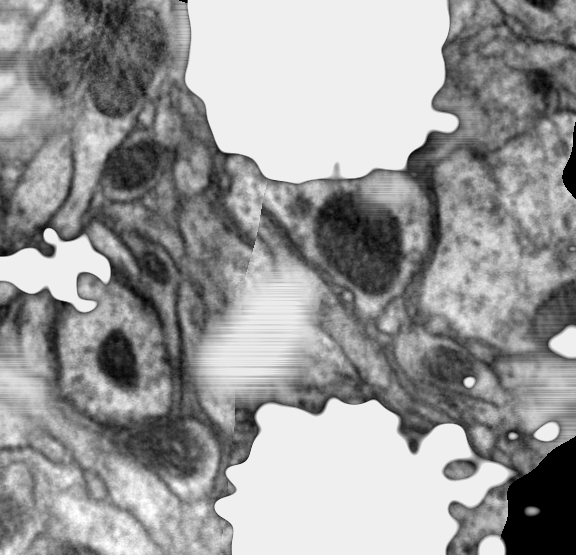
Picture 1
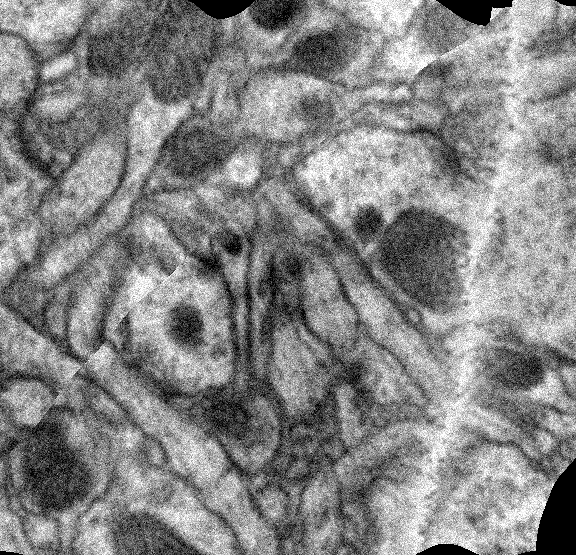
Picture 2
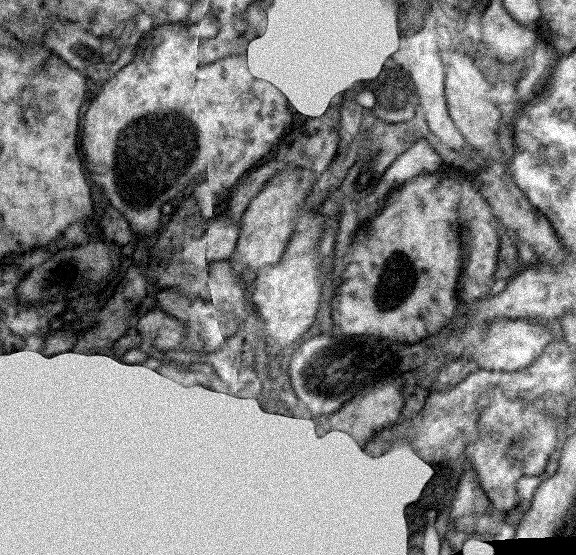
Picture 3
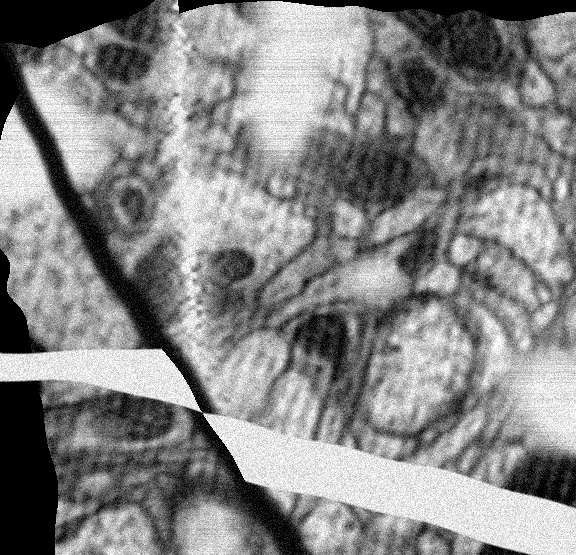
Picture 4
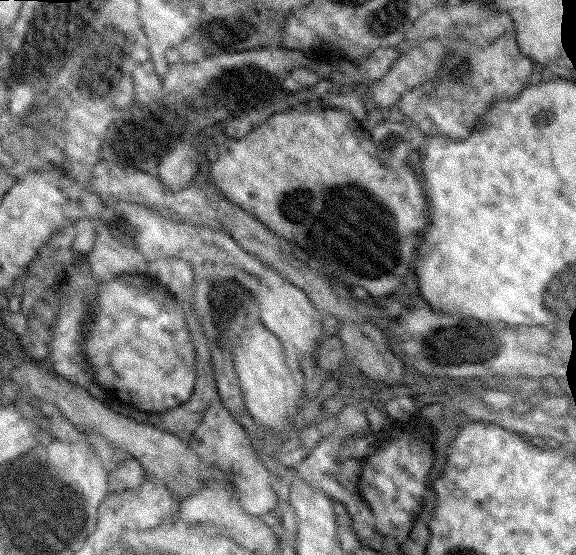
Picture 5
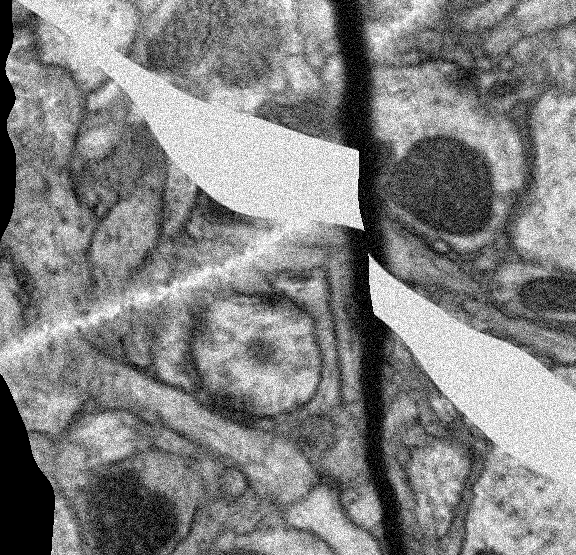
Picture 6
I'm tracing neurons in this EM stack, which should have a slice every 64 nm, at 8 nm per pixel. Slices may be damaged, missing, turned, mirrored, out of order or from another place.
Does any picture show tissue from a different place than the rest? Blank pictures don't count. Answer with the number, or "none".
none

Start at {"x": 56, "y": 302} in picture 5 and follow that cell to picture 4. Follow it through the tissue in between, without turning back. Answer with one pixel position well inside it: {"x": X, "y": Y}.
{"x": 511, "y": 314}

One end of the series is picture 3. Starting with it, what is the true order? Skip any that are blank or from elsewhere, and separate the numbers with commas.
3, 1, 2, 6, 5, 4

